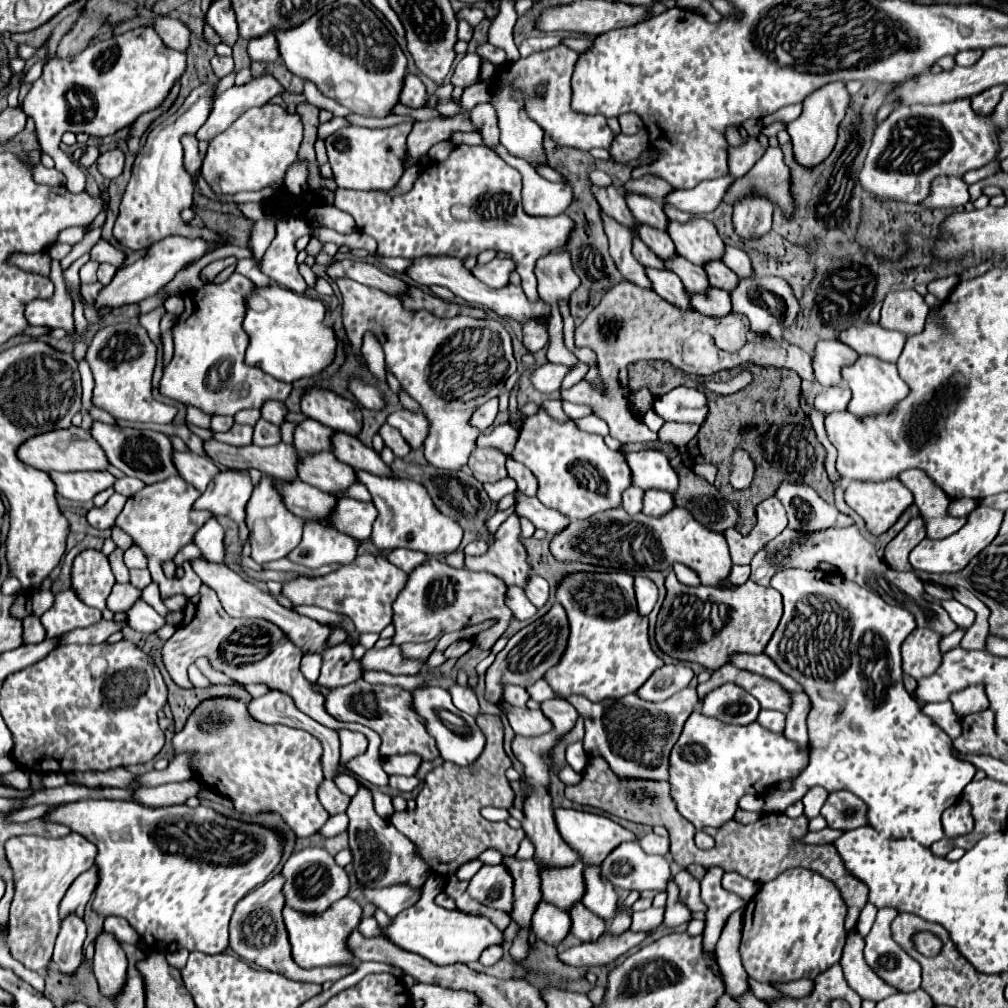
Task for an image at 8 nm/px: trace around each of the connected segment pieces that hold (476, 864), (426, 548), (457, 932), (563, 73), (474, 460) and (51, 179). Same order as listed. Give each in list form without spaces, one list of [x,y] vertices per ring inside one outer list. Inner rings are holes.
[[[474,859],[474,861],[468,861],[466,865],[460,867],[460,871],[456,871],[456,879],[462,879],[462,881],[468,881],[478,869],[482,867],[482,861],[480,859]]]
[[[356,471],[356,479],[368,487],[372,503],[378,509],[378,517],[374,521],[374,531],[372,531],[372,541],[378,551],[408,547],[422,551],[426,555],[440,555],[440,553],[452,553],[460,547],[462,527],[434,507],[430,495],[420,483],[392,475],[378,477],[368,471]]]
[[[428,881],[424,883],[422,897],[416,905],[400,911],[388,927],[380,927],[380,933],[396,943],[400,949],[416,953],[430,959],[436,965],[452,963],[472,963],[478,961],[480,953],[490,945],[504,945],[504,931],[500,931],[488,917],[474,917],[462,911],[448,911],[434,903],[434,893],[428,891]]]
[[[558,45],[546,51],[538,51],[532,53],[526,59],[518,59],[512,65],[502,65],[498,67],[498,79],[496,79],[496,87],[492,87],[492,93],[498,93],[506,83],[512,83],[516,89],[526,93],[526,107],[528,107],[528,115],[552,137],[556,139],[556,143],[564,143],[566,147],[576,147],[582,151],[590,151],[594,147],[602,147],[602,149],[610,149],[612,141],[614,141],[614,133],[606,123],[604,115],[586,115],[586,113],[576,113],[570,107],[572,101],[572,73],[576,67],[580,53],[566,47],[566,45]],[[548,81],[548,93],[544,99],[534,97],[534,89]]]
[[[494,447],[474,449],[468,461],[468,467],[472,469],[474,477],[480,483],[494,483],[498,479],[504,479],[506,477],[504,465],[506,465],[506,455]]]
[[[44,165],[34,167],[34,179],[36,183],[44,183],[44,185],[64,185],[66,183],[66,177],[58,169],[46,169]]]

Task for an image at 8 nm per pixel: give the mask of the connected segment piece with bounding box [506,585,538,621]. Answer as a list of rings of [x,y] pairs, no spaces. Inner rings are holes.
[[[510,587],[508,593],[506,593],[506,603],[508,607],[512,609],[514,617],[520,619],[520,621],[526,621],[526,619],[532,619],[536,615],[536,607],[532,607],[532,603],[528,603],[528,597],[524,595],[524,589],[520,587]]]

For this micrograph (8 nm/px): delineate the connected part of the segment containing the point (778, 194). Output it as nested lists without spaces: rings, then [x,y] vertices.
[[[768,147],[764,157],[746,173],[744,177],[736,179],[732,187],[728,189],[728,199],[736,201],[748,187],[756,187],[756,191],[764,191],[772,203],[778,203],[782,211],[790,217],[792,215],[792,199],[788,195],[788,167],[784,165],[780,147]]]

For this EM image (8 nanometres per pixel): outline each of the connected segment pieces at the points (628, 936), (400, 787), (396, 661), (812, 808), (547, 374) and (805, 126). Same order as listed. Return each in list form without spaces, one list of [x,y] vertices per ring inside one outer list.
[[[626,931],[620,935],[604,933],[596,941],[582,943],[578,947],[572,947],[564,953],[560,953],[560,959],[572,967],[594,967],[594,965],[608,965],[620,955],[624,955],[628,949],[640,945],[650,933],[634,933]]]
[[[392,775],[390,777],[390,789],[396,789],[396,791],[414,791],[422,781],[418,777],[398,777],[398,775]]]
[[[390,645],[386,649],[368,649],[362,659],[362,667],[386,671],[390,675],[418,675],[424,667],[424,661],[406,659],[400,653],[400,647]]]
[[[812,787],[804,795],[804,815],[808,819],[814,819],[824,805],[828,797],[828,792],[823,787]]]
[[[546,363],[546,365],[538,367],[538,369],[534,369],[532,375],[530,375],[530,379],[532,379],[532,385],[538,391],[552,393],[552,391],[560,389],[560,383],[562,383],[562,379],[564,379],[566,373],[568,373],[568,367]]]
[[[830,83],[820,89],[816,89],[812,95],[804,99],[804,109],[798,119],[788,123],[788,135],[792,141],[792,151],[796,163],[800,163],[806,169],[814,169],[820,165],[834,149],[836,145],[836,131],[840,121],[844,119],[844,111],[850,103],[850,95],[844,87],[846,83]]]

